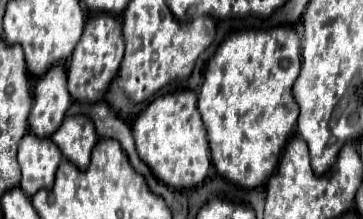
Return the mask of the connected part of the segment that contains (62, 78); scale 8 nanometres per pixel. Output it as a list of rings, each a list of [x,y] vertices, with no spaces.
[[[56,64],[36,82],[34,106],[28,116],[30,132],[38,138],[50,138],[64,120],[70,104],[72,98],[66,88],[66,70]]]

